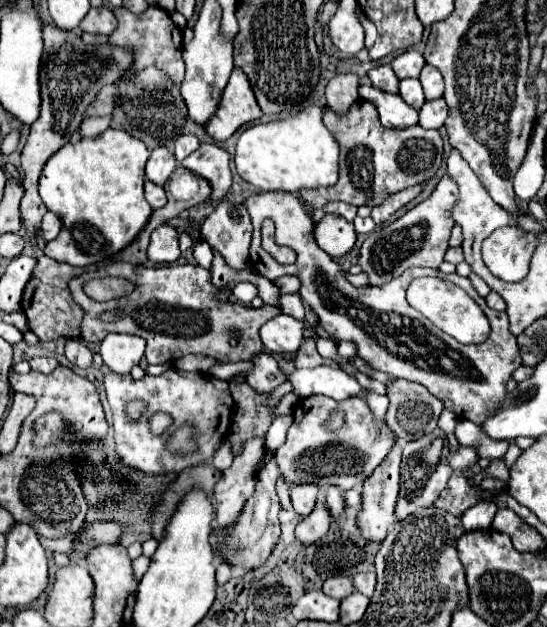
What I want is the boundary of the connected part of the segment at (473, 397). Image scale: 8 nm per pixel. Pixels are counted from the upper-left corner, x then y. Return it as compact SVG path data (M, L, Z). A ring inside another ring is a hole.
M284 191L256 193L244 201L244 207L248 209L254 225L250 243L252 269L268 277L270 281L284 275L296 275L302 281L300 297L316 311L320 325L336 343L356 343L356 355L370 367L384 371L394 379L406 379L424 385L444 403L446 409L450 409L462 419L470 419L476 425L480 425L488 415L492 415L492 411L504 401L506 381L510 379L512 371L522 365L516 337L508 329L508 315L504 311L494 311L486 307L484 299L472 289L468 277L460 277L456 273L442 275L444 279L460 285L488 317L492 331L488 339L480 345L462 345L408 305L406 289L410 281L414 277L432 275L432 269L412 267L386 285L354 287L344 279L344 271L340 269L340 265L316 245L312 235L312 219L306 215L304 205L296 195ZM264 219L274 221L276 243L288 245L296 251L298 259L294 265L280 265L264 249L260 249L260 225Z

